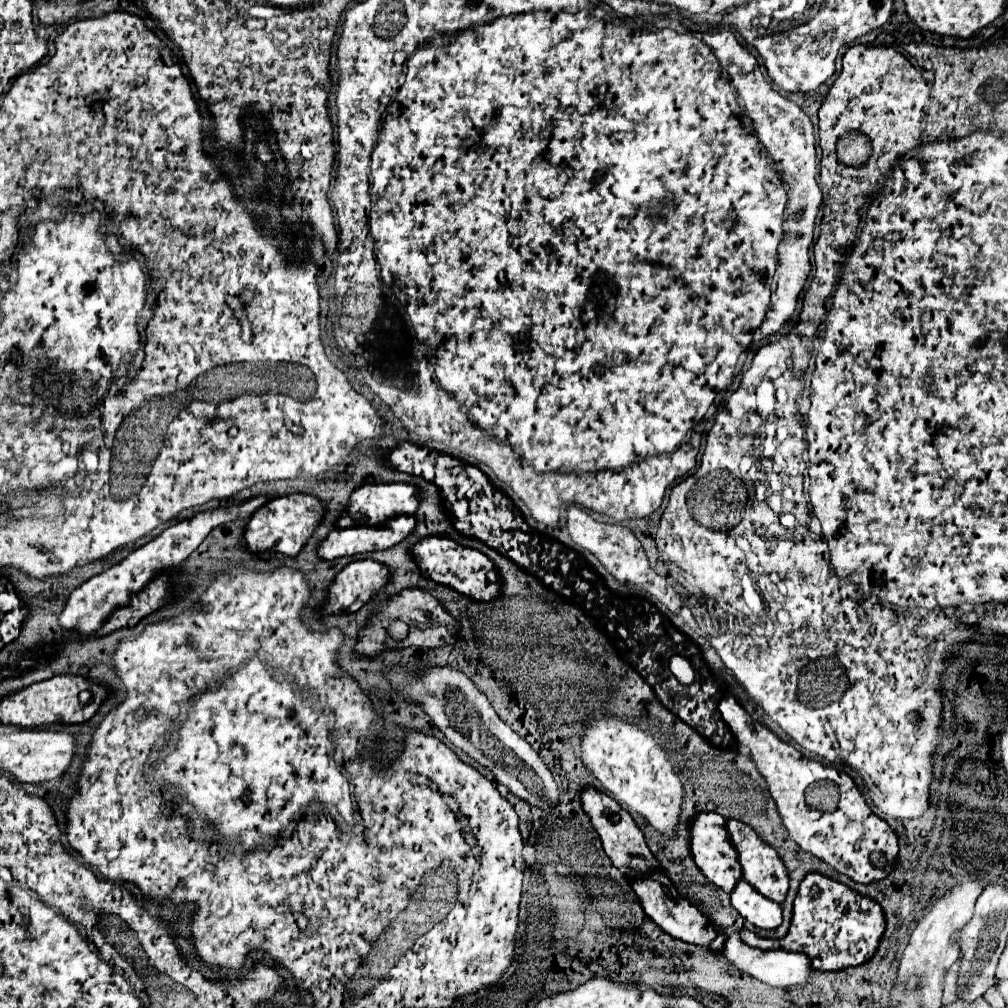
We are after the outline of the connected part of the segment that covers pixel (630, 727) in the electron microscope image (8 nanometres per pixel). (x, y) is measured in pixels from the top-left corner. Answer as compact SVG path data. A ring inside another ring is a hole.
M595 718L581 734L581 762L607 792L629 810L643 816L661 836L677 836L683 804L683 784L667 752L637 724L621 718Z

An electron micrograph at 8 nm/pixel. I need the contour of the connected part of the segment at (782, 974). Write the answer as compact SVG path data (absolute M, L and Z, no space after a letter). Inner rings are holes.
M719 926L721 932L727 934L727 944L723 946L723 956L727 956L739 970L751 974L753 978L769 984L769 986L779 986L779 988L789 988L789 986L805 986L813 974L813 966L807 954L803 952L785 952L785 950L759 950L751 948L745 942L739 940L739 932L731 932L729 928Z

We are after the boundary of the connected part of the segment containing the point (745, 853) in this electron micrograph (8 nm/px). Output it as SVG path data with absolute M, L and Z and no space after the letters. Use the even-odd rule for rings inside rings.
M731 820L727 822L727 828L729 828L729 834L731 834L731 842L739 854L739 860L741 860L741 866L743 866L743 878L757 890L761 892L763 896L767 896L769 900L781 904L785 898L787 898L787 892L789 892L789 872L783 864L783 860L779 858L779 854L775 852L775 848L771 848L769 844L765 844L757 834L755 830L747 828L745 824L741 824L739 820Z

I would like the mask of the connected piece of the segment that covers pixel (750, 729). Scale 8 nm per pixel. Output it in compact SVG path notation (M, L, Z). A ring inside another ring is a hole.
M725 696L721 702L719 702L719 712L721 712L721 718L727 722L727 726L731 728L731 732L735 734L735 740L741 744L741 746L749 746L751 748L751 756L753 756L753 762L757 764L757 770L763 774L763 778L767 780L769 784L769 792L773 796L773 800L777 802L777 808L779 808L779 814L783 818L783 824L785 828L789 830L789 836L807 852L811 852L813 856L817 856L819 860L827 862L831 868L835 868L837 872L849 876L853 882L859 882L859 884L871 884L871 882L879 882L883 880L885 876L888 876L892 870L893 863L899 852L899 838L897 834L889 828L889 824L881 818L877 818L871 808L867 806L863 794L857 790L855 782L851 776L847 776L845 772L839 772L835 768L829 768L829 766L823 766L815 760L809 760L805 758L799 750L795 750L793 746L781 742L771 730L767 730L765 726L757 724L751 720L751 716L737 704L737 700L733 696ZM871 852L883 852L887 860L887 866L884 869L871 868L871 862L869 862L869 854Z

